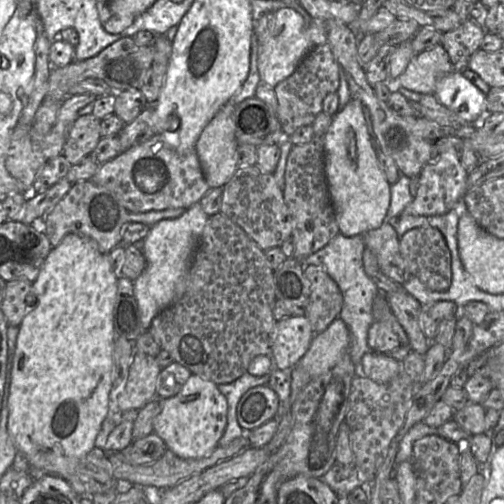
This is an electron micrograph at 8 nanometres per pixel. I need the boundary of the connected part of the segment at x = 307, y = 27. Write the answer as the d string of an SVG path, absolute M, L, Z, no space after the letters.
M284 5L275 12L275 22L266 39L258 43L257 67L261 83L274 88L296 70L312 48L324 43L327 43L327 33L323 22L306 22L296 10Z

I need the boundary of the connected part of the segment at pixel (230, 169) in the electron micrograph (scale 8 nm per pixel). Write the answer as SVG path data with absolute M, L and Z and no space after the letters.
M232 101L223 105L204 128L195 146L204 178L211 189L223 188L238 169L237 148L239 144L235 137L235 108Z

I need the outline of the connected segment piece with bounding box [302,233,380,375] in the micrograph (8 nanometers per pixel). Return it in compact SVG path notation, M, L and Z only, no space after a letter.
M342 233L332 238L326 246L309 255L302 264L322 266L329 276L337 283L342 295L343 306L339 315L349 330L350 345L348 353L355 364L356 375L361 373L362 357L370 351L368 345L368 331L373 322L372 305L375 297L380 293L377 285L370 278L363 266L363 251L365 249L364 234L347 237Z

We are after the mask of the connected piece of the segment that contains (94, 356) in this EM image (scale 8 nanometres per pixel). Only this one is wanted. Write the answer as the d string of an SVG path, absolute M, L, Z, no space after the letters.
M68 234L57 246L50 250L37 279L32 283L32 290L29 295L35 295L35 305L28 311L19 325L8 396L7 429L9 435L16 449L25 455L30 466L41 469L47 472L47 474L65 479L79 497L86 493L87 487L77 477L76 468L80 459L95 447L96 437L101 431L102 423L109 412L109 396L112 387L112 351L114 344L113 319L118 277L119 274L113 270L110 264L108 254L100 251L98 244L94 240L77 234Z

